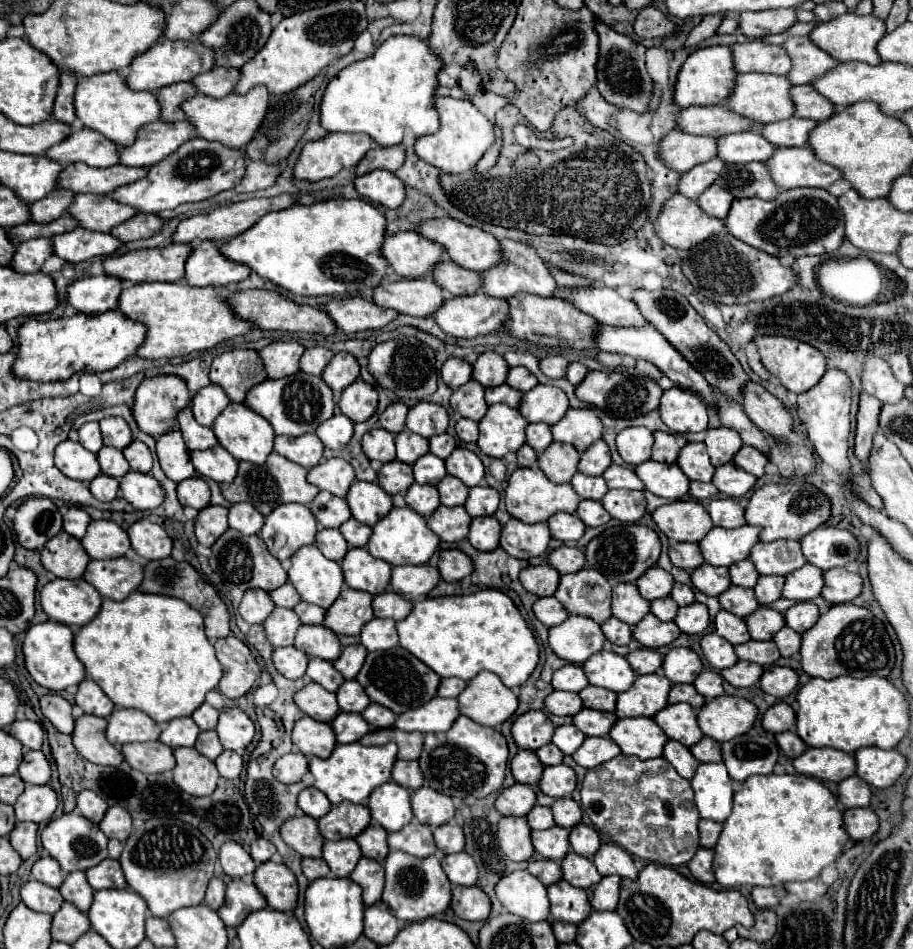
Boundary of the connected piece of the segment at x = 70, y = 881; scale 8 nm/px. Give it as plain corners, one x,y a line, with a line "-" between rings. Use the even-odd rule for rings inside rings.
84,872
68,874
58,890
64,896
64,900
72,902
80,912
88,912
88,908
92,904
92,888
90,888

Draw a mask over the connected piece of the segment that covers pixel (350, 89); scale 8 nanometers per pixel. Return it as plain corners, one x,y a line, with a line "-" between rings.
392,36
392,38
388,38
370,58
350,64
348,68
344,68
344,70
338,74
338,78
332,78
332,80
330,80
330,84
326,86
326,92
324,92
324,96
322,96
322,104
320,104
320,126
322,126
326,132
362,132
362,134
368,134
378,146
384,146
384,148
402,144
406,132
412,132
416,138
426,136
426,134
434,134
434,132
438,132
438,128
440,128
438,112
434,110
434,98
436,98
434,90
436,90
436,86
438,86
436,74
438,74
440,70
442,70
442,62
438,60
438,56
434,56
434,54
430,52
426,40
418,40
416,36

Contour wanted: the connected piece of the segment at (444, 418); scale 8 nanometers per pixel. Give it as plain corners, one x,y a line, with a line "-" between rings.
418,402
408,412
406,428
424,438
444,434
448,428
448,412
434,402

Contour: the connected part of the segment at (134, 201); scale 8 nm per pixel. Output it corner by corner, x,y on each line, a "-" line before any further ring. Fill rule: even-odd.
190,138
166,160
152,164
144,178
116,188
110,194
110,198
120,204
128,204
134,210
144,214
174,210
180,204
202,202
210,196
216,196
218,192
234,188
244,174
244,162
246,162
246,156
242,150
232,150
218,142
208,142
202,138

